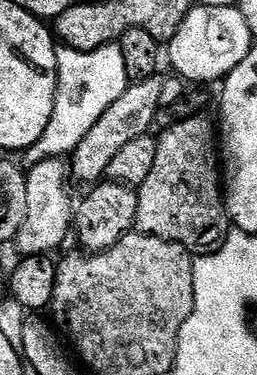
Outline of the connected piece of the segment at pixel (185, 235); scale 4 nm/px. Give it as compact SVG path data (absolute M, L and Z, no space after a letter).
M197 116L195 118L187 118L181 122L173 122L171 126L163 131L164 135L158 138L158 157L154 159L154 168L150 171L150 176L146 176L146 180L138 188L138 216L136 217L135 229L142 234L150 236L158 236L167 242L177 242L182 244L193 252L208 252L213 248L219 247L220 243L228 237L230 233L230 219L228 217L228 203L226 201L226 190L220 186L220 158L222 162L222 150L218 145L218 126L215 121L212 122L208 116Z

